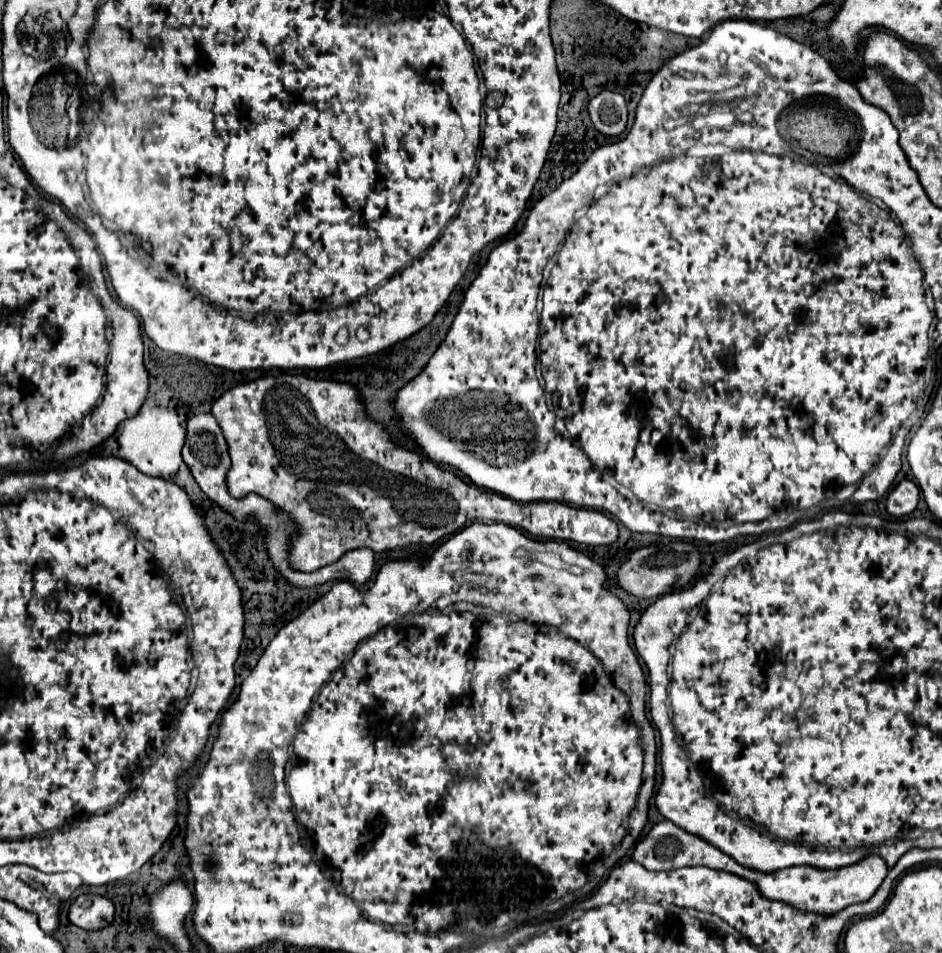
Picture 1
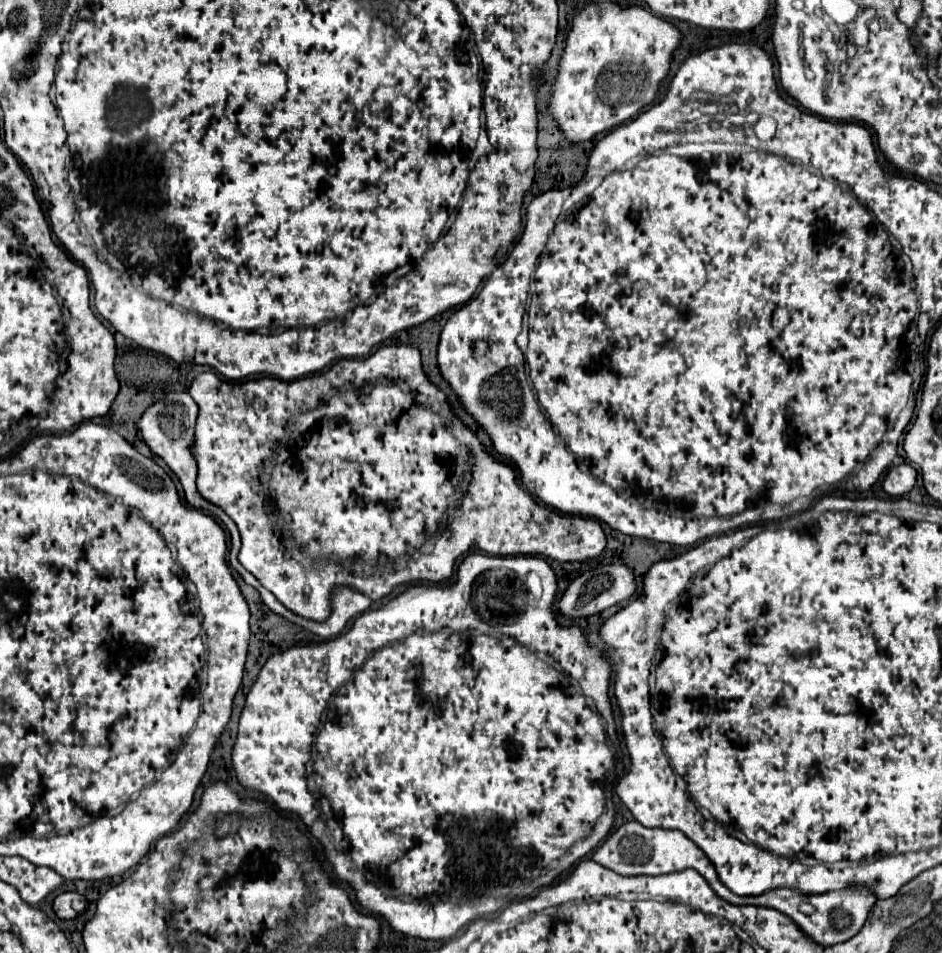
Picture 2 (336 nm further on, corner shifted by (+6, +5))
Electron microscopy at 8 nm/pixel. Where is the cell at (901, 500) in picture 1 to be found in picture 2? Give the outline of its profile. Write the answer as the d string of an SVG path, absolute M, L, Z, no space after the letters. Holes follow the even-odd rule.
M898 464L886 472L882 486L888 496L898 498L908 494L914 488L914 482L916 482L916 470L910 464Z

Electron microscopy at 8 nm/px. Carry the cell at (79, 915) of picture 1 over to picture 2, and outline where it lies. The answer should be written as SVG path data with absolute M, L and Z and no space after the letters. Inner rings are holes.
M62 892L54 898L52 908L58 918L76 918L86 908L86 898L78 892Z

